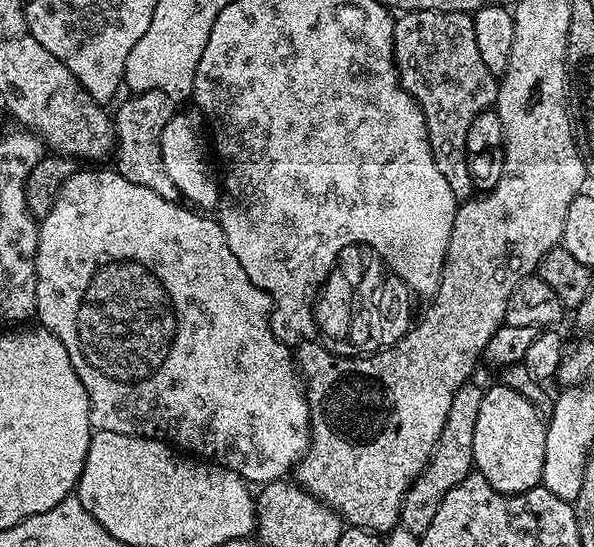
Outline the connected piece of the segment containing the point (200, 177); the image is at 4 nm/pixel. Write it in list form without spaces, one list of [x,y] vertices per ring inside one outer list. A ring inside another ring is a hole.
[[[180,108],[169,119],[169,123],[165,123],[161,131],[161,159],[165,163],[165,171],[169,171],[169,179],[173,179],[173,185],[186,202],[199,211],[218,210],[221,177],[217,172],[212,150],[209,148],[203,114],[198,109]]]

